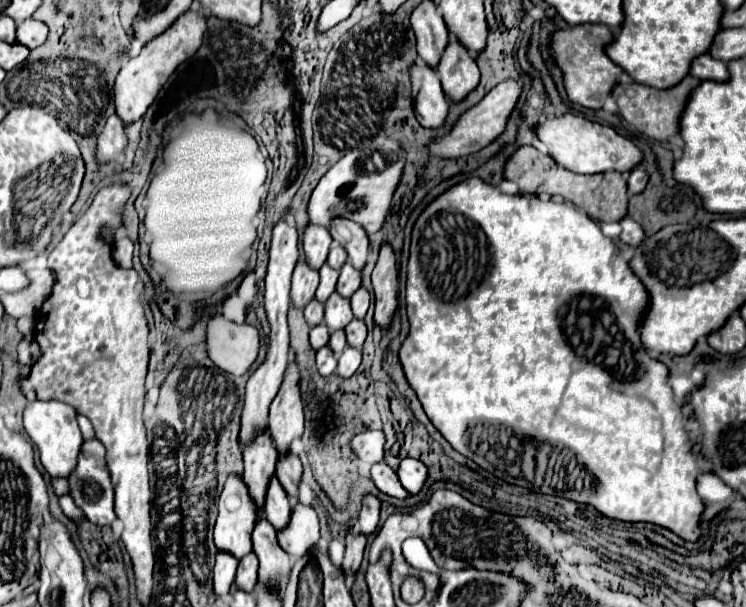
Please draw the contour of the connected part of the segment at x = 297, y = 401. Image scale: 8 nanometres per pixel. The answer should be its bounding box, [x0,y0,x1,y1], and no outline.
[268,360,304,454]

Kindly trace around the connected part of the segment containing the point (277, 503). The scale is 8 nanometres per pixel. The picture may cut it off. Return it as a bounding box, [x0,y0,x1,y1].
[264,478,290,530]

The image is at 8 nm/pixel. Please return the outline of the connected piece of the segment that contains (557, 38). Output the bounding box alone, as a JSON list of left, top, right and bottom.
[550,24,622,110]

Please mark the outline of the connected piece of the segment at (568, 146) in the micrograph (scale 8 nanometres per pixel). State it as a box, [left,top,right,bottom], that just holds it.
[534,114,642,174]

